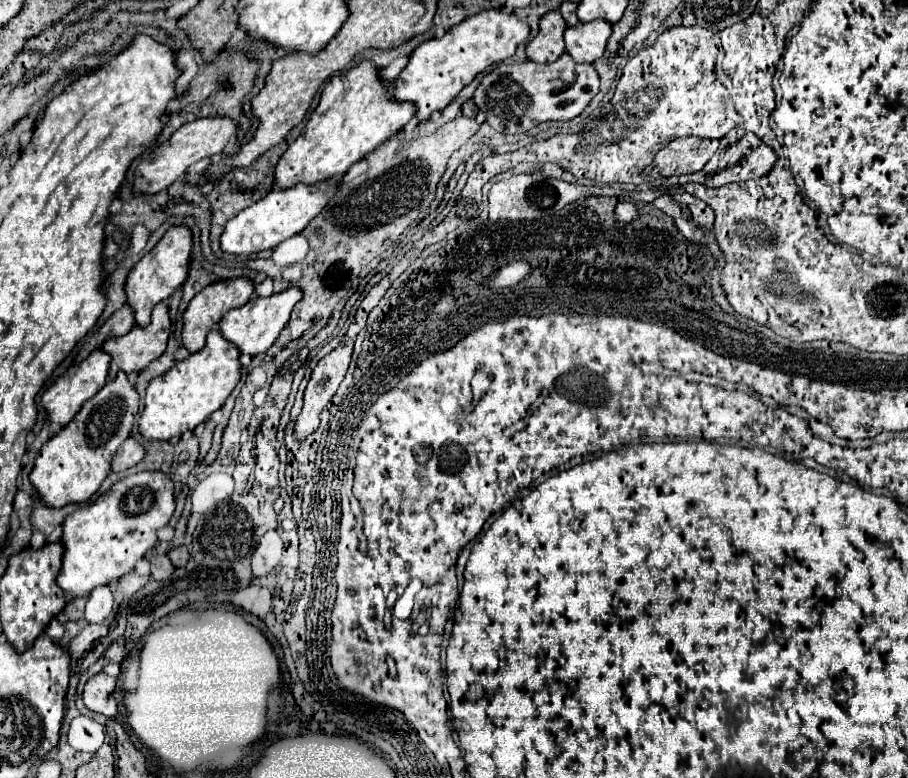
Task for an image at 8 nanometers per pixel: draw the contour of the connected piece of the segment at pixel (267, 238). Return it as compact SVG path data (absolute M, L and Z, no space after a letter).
M340 178L330 182L318 182L314 186L296 184L286 190L272 190L266 198L244 208L238 216L234 216L226 224L220 236L222 250L230 254L252 254L252 252L276 248L286 238L300 234L308 226L308 222L326 208L328 200L338 192L338 186L340 186Z

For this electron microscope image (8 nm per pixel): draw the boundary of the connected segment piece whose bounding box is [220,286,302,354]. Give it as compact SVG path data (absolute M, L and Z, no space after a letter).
M290 286L290 288L286 288L278 294L272 294L268 298L254 296L248 304L224 314L224 318L220 322L220 332L226 340L236 344L242 354L262 354L276 342L278 334L290 320L290 312L294 310L294 306L300 300L302 300L302 290L298 286Z

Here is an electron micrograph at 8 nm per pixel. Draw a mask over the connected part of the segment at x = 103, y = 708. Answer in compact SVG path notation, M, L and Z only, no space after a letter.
M104 672L90 678L88 684L84 686L84 694L82 694L86 708L92 712L100 712L108 720L114 720L118 716L118 704L112 696L114 688L116 688L116 680L106 676Z

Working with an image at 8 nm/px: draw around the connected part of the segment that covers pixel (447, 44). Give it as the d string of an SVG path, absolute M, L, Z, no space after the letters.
M502 8L478 12L452 26L442 38L432 38L420 44L410 54L410 62L396 78L392 96L400 102L406 100L416 104L416 116L420 120L428 120L432 112L444 110L456 98L456 94L474 80L476 74L514 56L516 48L528 38L528 34L530 26L516 14L504 12Z

